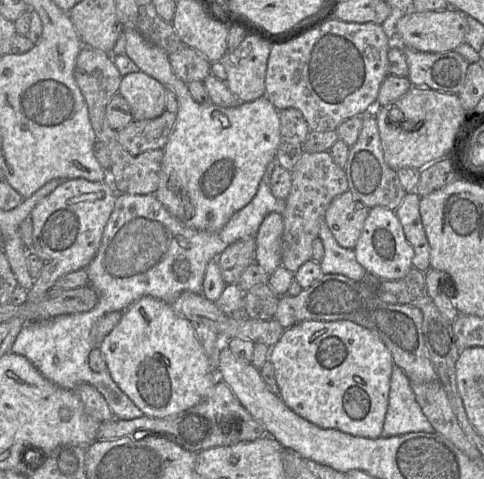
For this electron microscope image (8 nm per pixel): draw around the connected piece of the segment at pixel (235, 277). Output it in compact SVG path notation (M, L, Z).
M244 237L229 245L217 258L226 284L238 283L243 271L255 262L255 237Z

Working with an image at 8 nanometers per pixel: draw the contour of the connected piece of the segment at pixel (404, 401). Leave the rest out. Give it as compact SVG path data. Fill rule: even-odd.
M394 366L381 438L399 436L414 432L435 432L416 401L410 379L405 372Z

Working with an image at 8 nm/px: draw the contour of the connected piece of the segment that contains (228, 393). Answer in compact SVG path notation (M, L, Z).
M216 380L210 395L179 414L166 418L143 416L129 421L113 419L102 422L97 432L97 439L118 439L136 431L147 431L164 437L193 453L216 447L233 446L241 442L251 442L266 435L262 424L241 405L230 387L222 380Z

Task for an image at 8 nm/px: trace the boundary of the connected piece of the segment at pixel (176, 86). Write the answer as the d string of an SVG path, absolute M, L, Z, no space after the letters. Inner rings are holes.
M123 28L125 52L139 70L171 89L178 101L176 121L163 148L160 182L154 193L164 207L184 225L203 231L219 231L240 209L245 207L258 191L267 166L276 159L282 141L280 115L275 106L262 96L254 101L240 102L236 107L222 107L214 103L203 104L194 100L187 84L179 79L170 64L169 54L146 40L133 29Z

